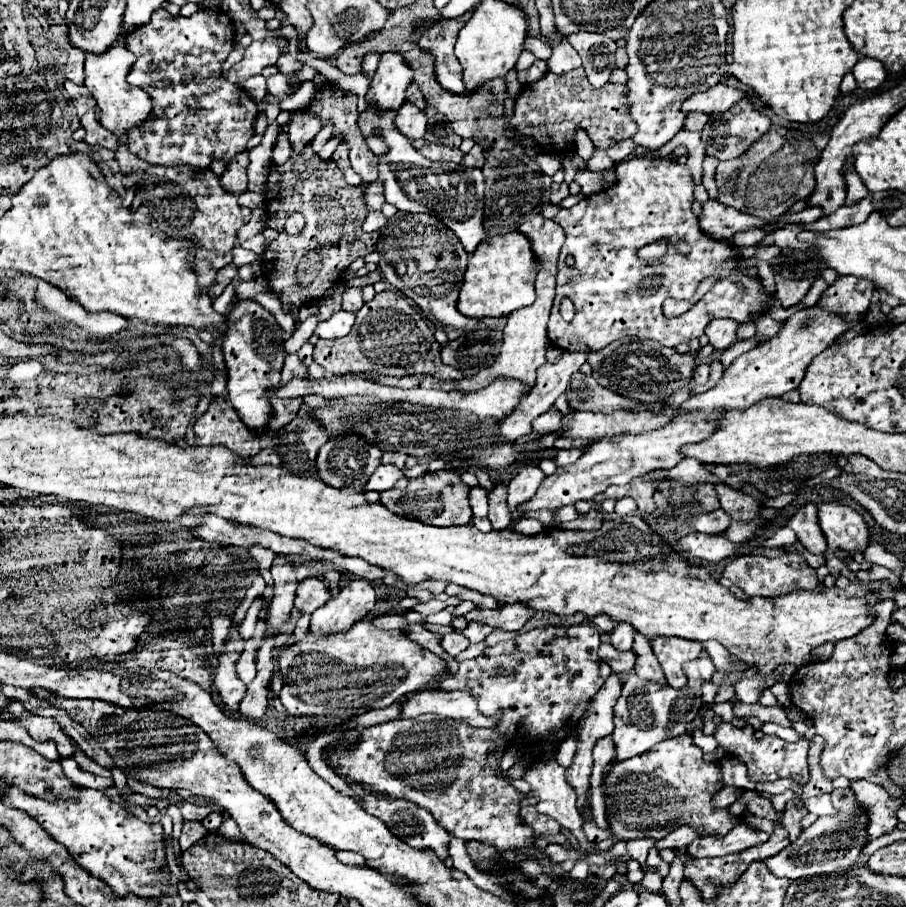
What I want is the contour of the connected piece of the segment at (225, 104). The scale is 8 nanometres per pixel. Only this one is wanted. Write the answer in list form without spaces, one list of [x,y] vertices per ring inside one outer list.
[[[160,8],[152,14],[152,20],[132,30],[132,34],[120,34],[126,48],[136,54],[136,62],[128,72],[128,82],[140,86],[152,98],[152,114],[136,130],[128,130],[128,150],[148,164],[162,166],[192,166],[208,168],[212,162],[230,162],[234,154],[246,150],[248,140],[254,136],[254,120],[258,116],[256,102],[236,84],[222,76],[222,62],[234,48],[234,22],[220,10],[198,10],[190,18],[172,16]]]

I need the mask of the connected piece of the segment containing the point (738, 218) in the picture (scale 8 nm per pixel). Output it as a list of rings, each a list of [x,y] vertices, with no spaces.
[[[706,200],[702,204],[702,214],[698,216],[698,224],[700,230],[704,230],[704,234],[710,234],[712,238],[724,238],[730,240],[734,232],[740,230],[750,230],[750,228],[764,228],[766,222],[748,216],[740,210],[732,210],[730,206],[720,204],[718,200]]]

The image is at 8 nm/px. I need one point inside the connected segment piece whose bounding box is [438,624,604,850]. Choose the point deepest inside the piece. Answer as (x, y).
(540, 682)

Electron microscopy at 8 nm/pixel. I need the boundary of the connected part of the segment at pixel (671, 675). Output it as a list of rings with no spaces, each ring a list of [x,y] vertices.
[[[656,636],[652,642],[652,650],[662,664],[662,670],[668,678],[668,684],[672,688],[684,688],[688,684],[684,674],[684,662],[690,662],[698,658],[702,652],[702,644],[686,638],[668,638],[668,636]]]

